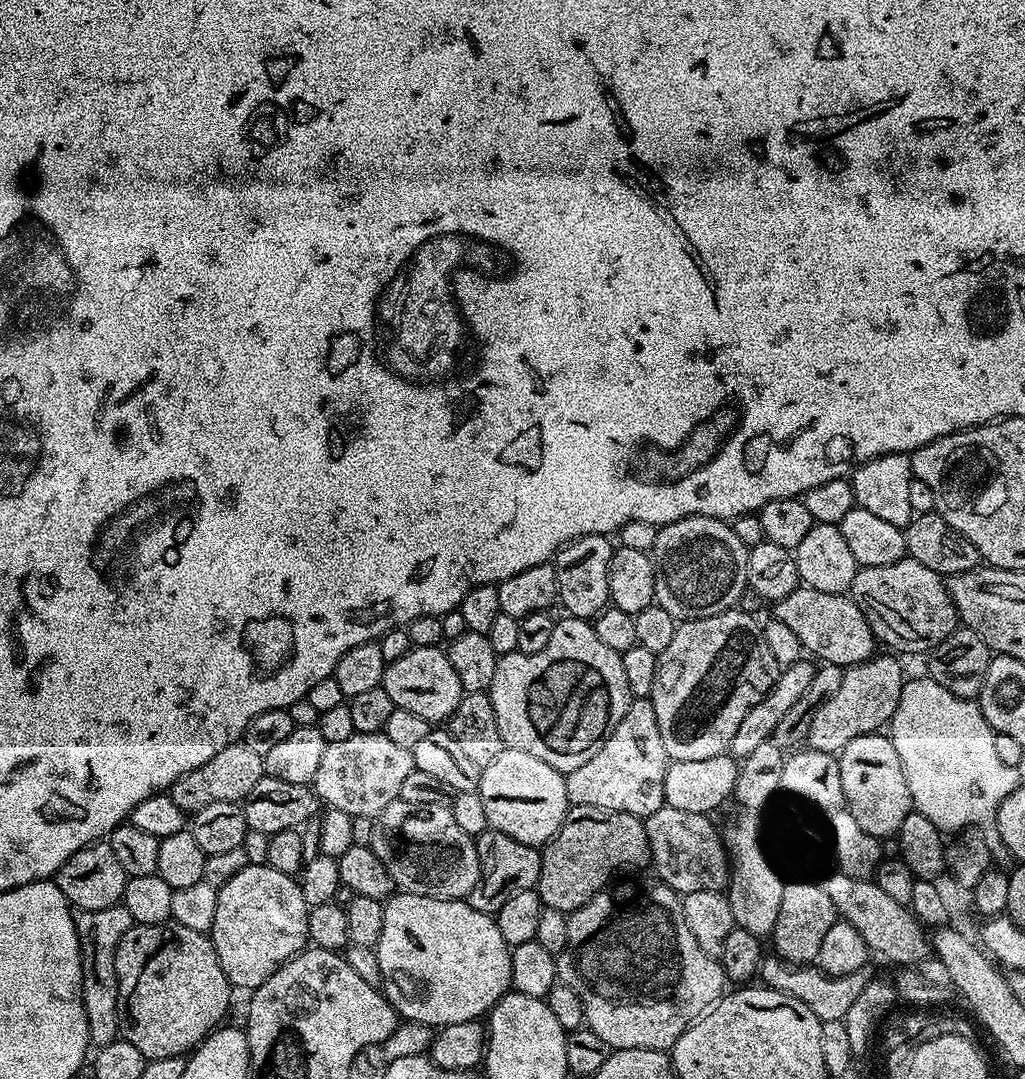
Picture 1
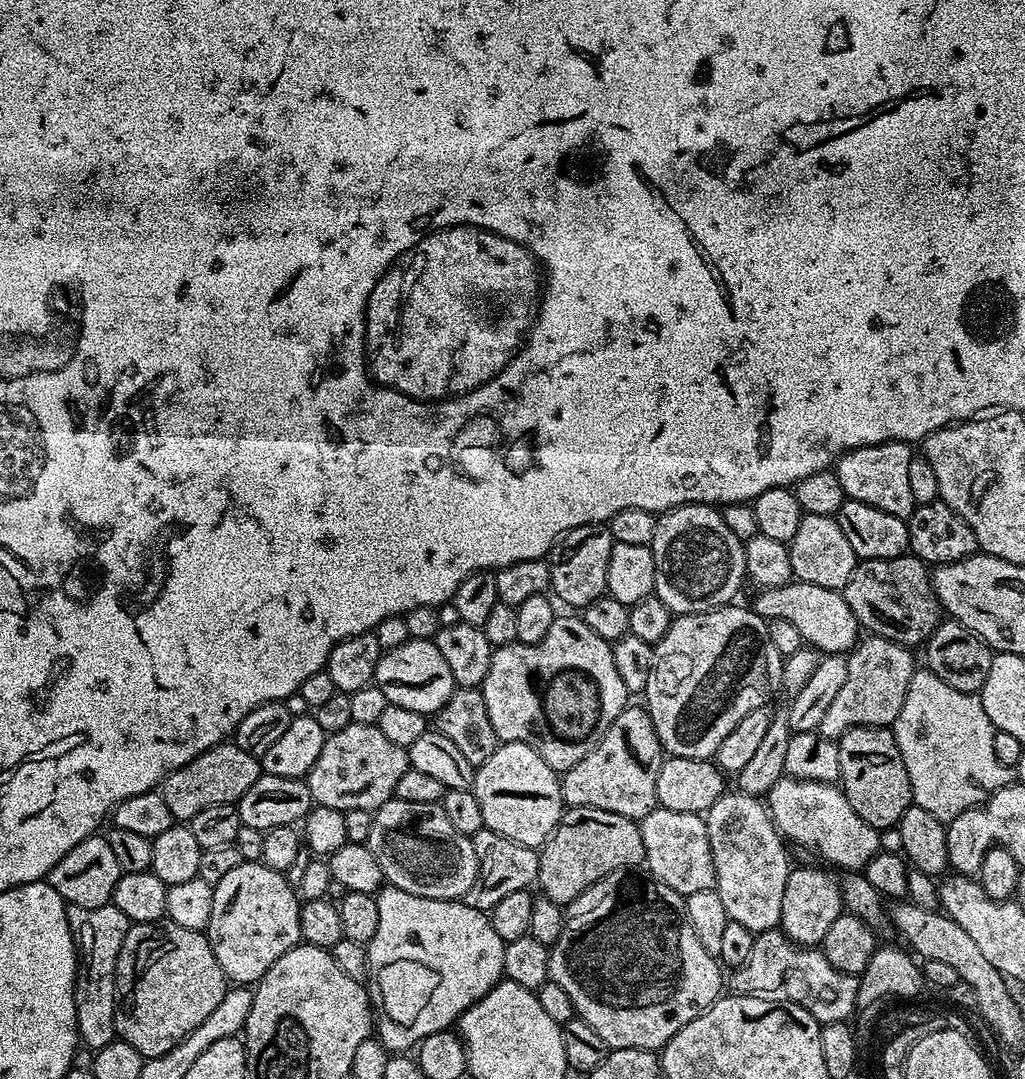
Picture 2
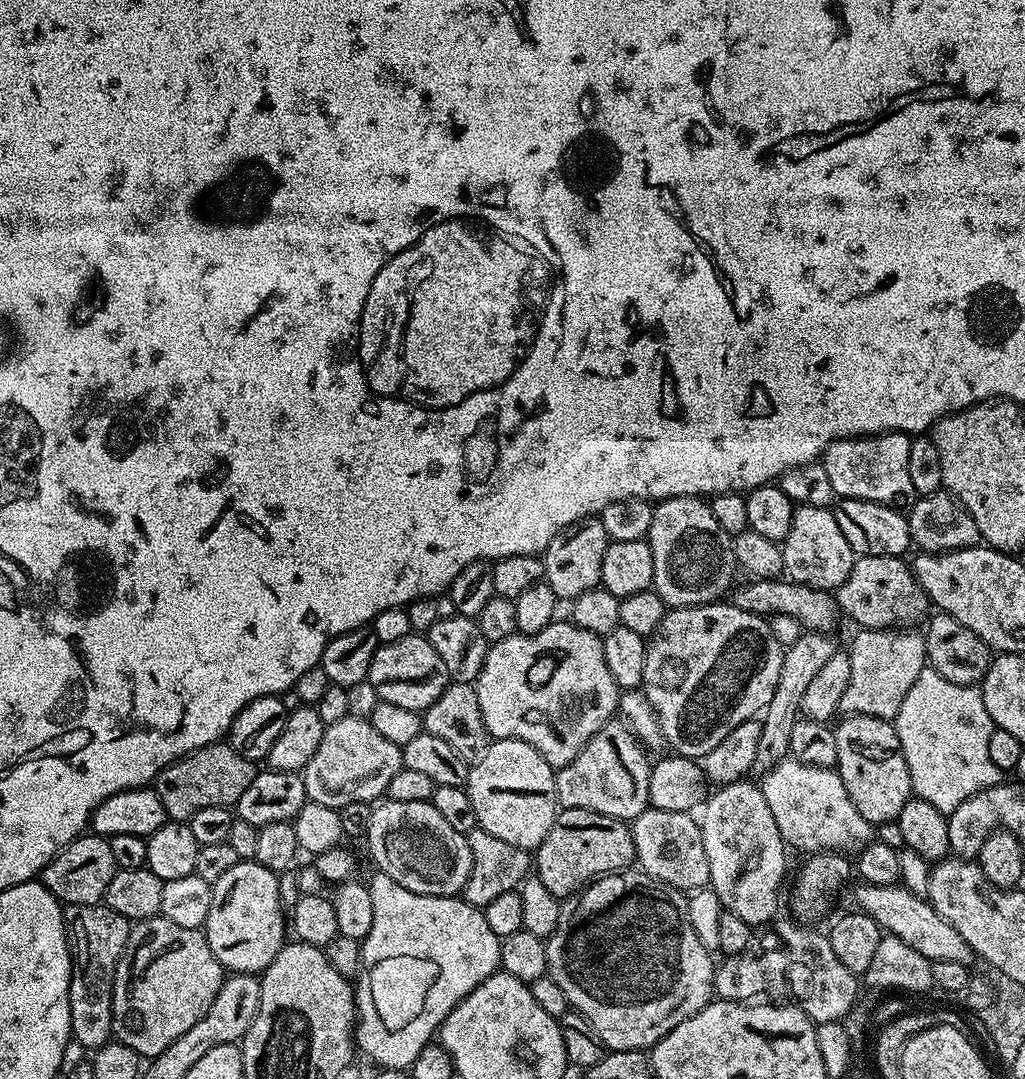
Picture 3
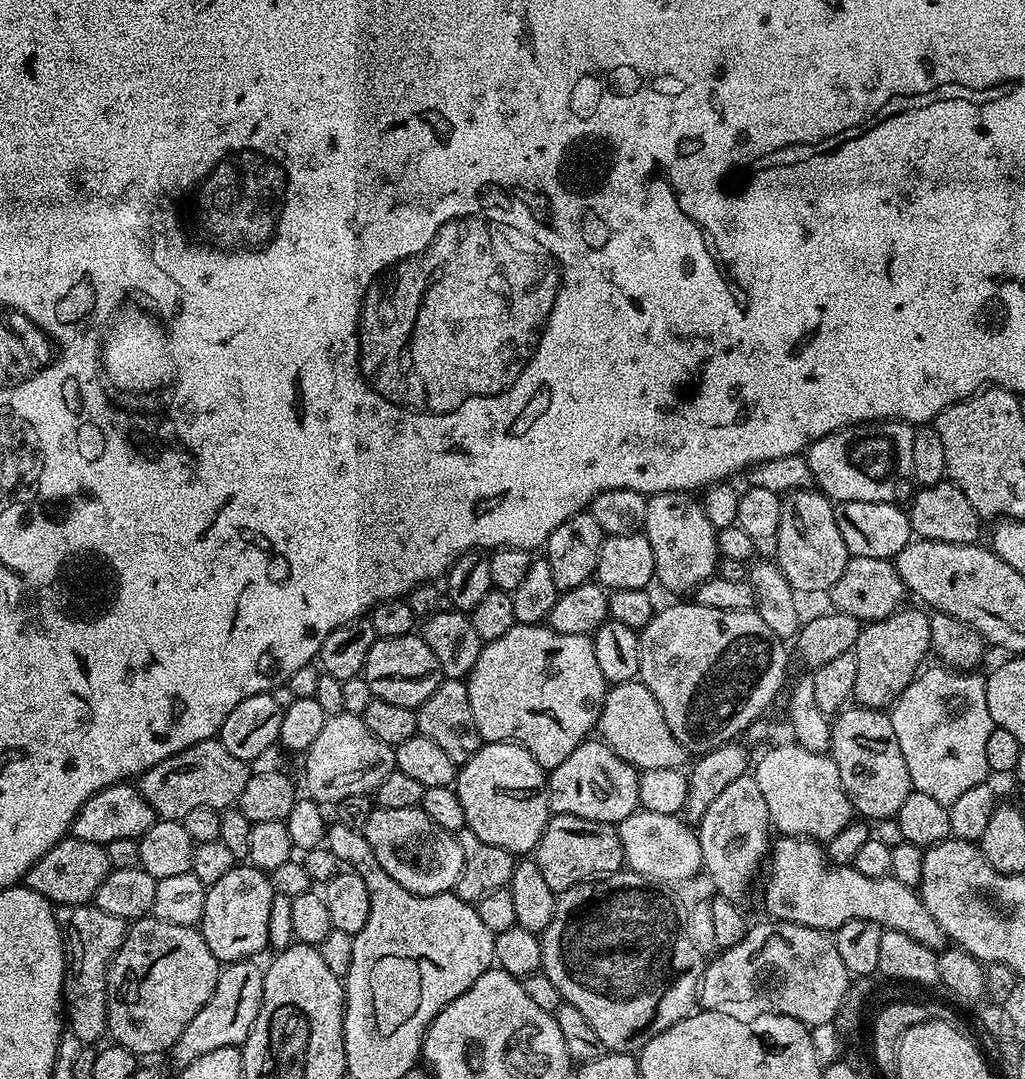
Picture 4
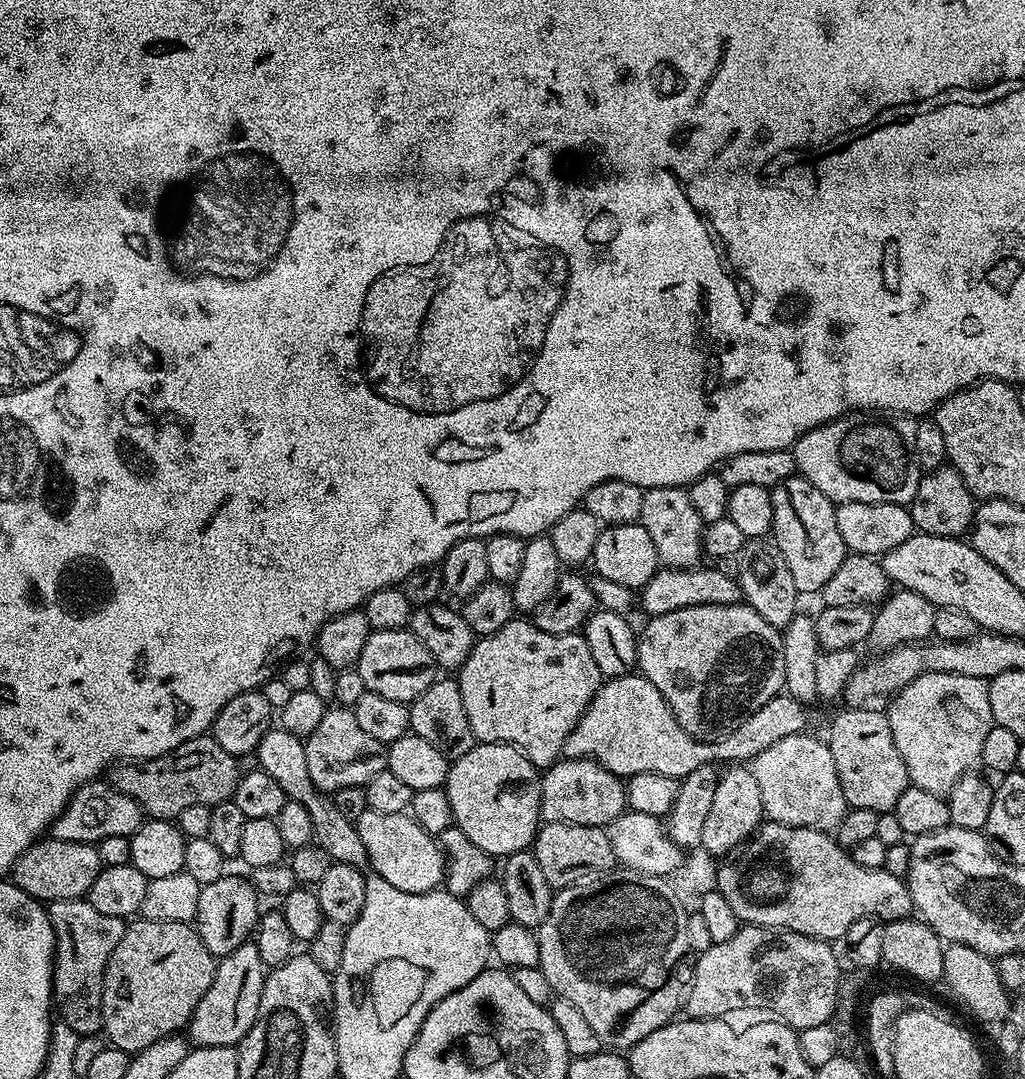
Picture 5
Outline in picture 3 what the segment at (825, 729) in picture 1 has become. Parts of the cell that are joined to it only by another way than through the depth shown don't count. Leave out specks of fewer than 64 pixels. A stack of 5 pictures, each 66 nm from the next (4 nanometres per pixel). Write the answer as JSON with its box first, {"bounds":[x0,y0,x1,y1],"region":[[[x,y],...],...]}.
{"bounds":[840,628,926,721],"region":[[[865,628],[857,633],[852,645],[846,648],[850,658],[850,682],[842,694],[840,712],[895,721],[910,686],[914,686],[918,674],[926,667],[924,636],[916,630],[902,628]]]}

